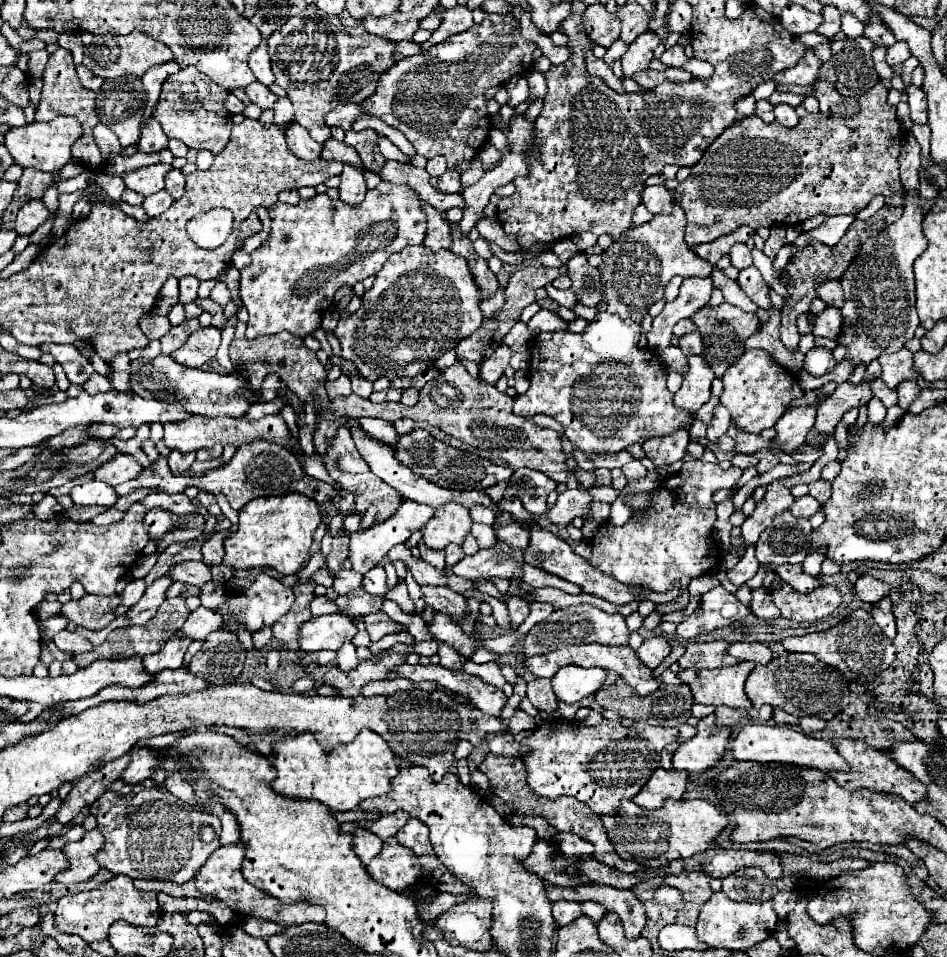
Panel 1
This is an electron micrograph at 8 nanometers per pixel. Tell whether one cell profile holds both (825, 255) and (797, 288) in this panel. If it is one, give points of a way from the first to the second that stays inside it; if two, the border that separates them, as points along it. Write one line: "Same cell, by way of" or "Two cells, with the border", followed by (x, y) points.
Same cell, by way of (812, 267), (808, 273)

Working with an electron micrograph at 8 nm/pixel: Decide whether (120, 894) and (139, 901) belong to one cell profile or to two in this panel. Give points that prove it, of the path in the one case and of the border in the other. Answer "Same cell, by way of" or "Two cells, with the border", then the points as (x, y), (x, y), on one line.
Same cell, by way of (130, 901)

